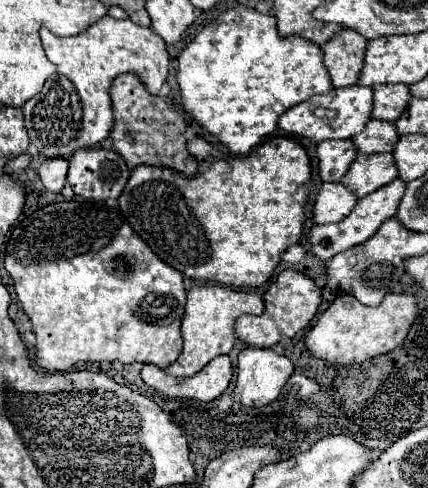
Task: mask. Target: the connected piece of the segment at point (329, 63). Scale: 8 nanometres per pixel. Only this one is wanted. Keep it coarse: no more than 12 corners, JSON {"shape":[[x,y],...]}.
{"shape":[[341,30],[321,48],[335,88],[359,82],[367,38]]}

